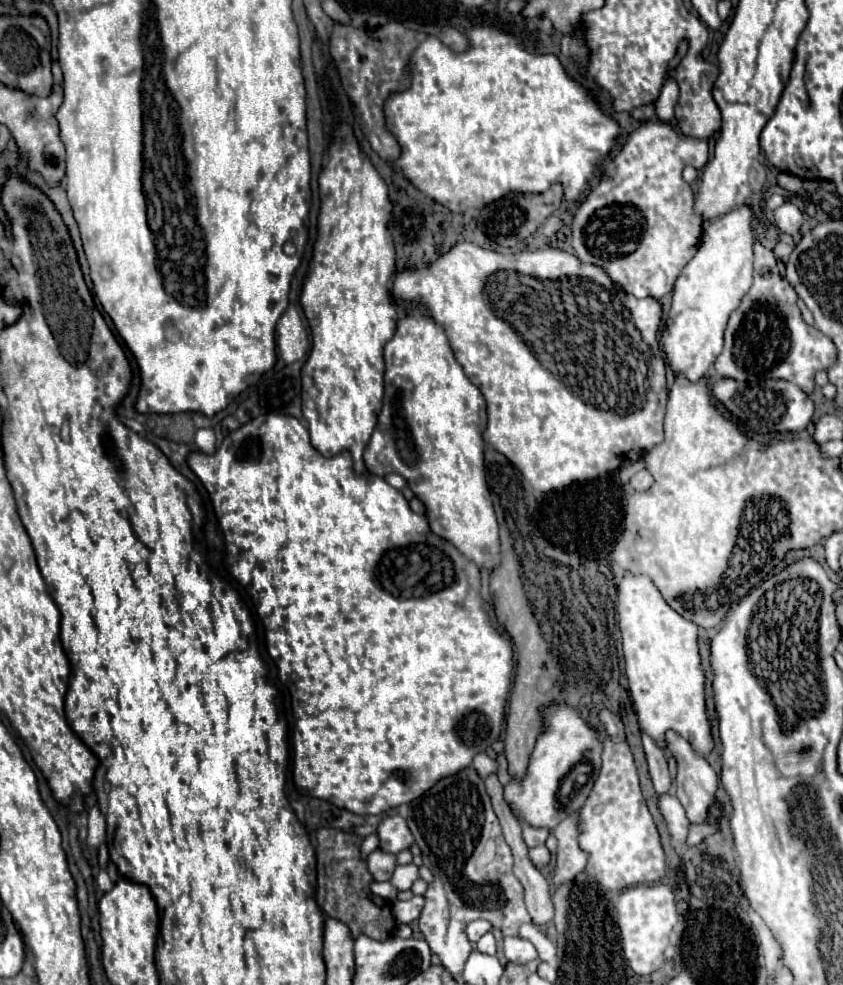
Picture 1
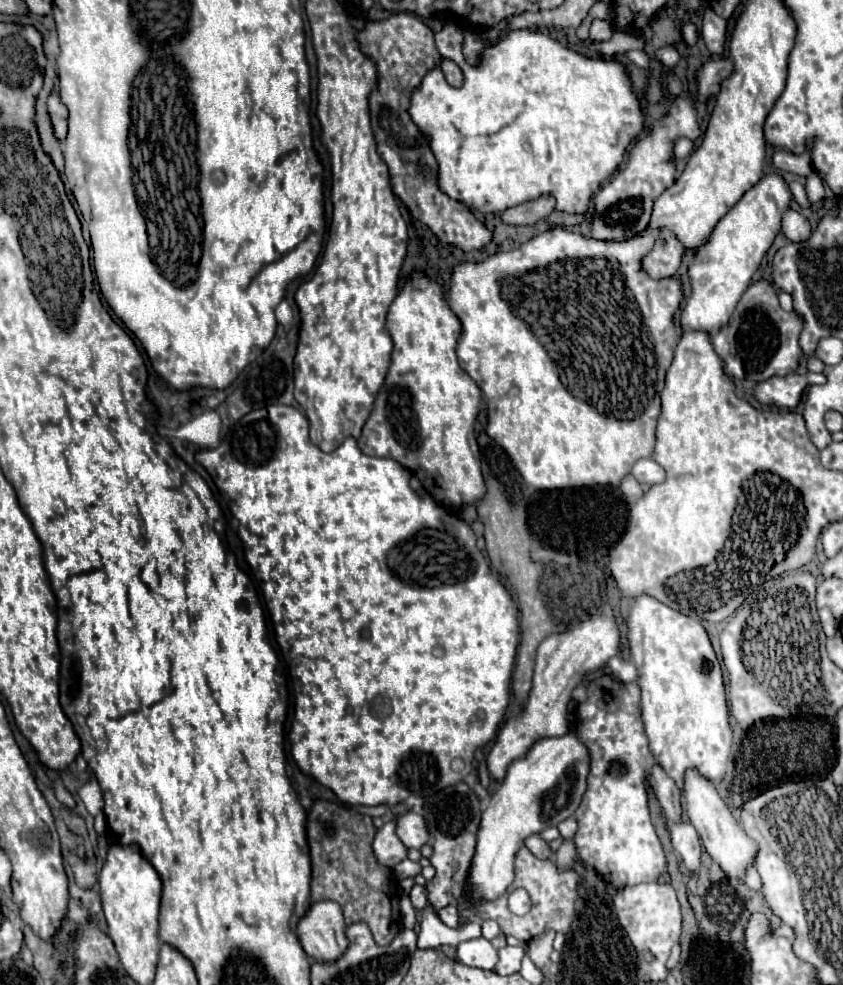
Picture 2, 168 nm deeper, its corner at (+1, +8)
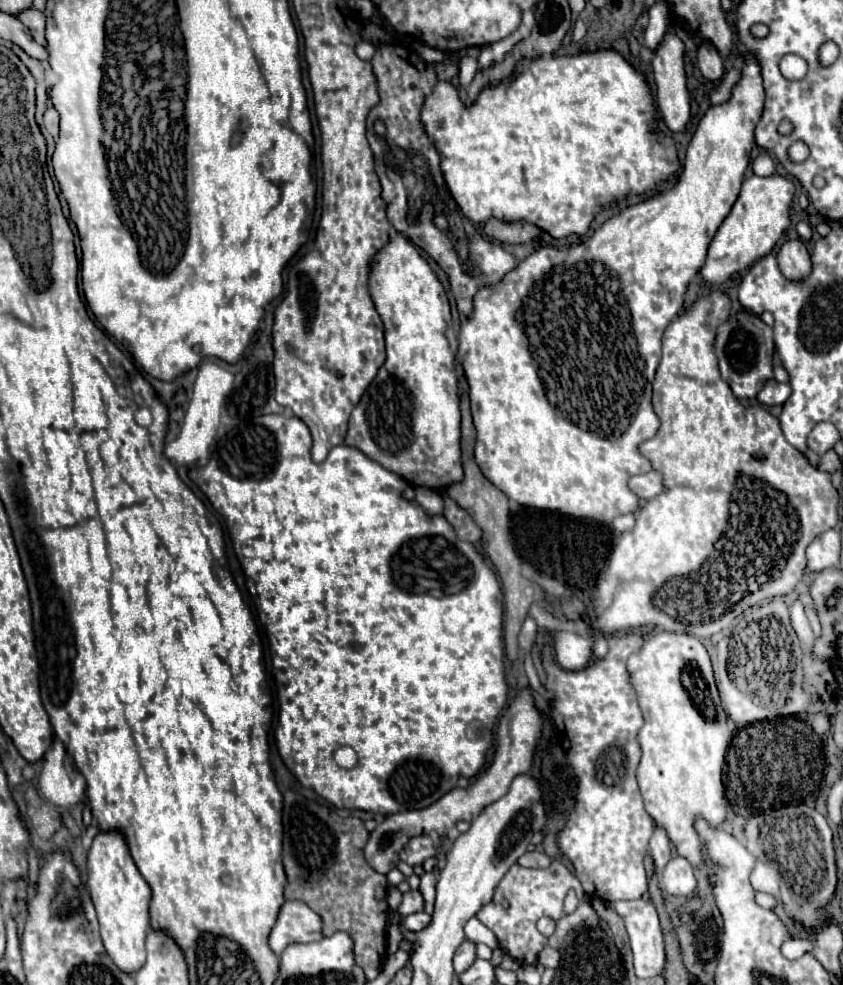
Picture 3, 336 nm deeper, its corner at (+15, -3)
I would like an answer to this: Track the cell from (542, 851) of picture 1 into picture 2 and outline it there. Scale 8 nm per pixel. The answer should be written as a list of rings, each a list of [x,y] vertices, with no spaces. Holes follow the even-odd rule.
[[[537,834],[531,836],[531,838],[527,838],[527,840],[525,840],[525,846],[531,850],[533,856],[537,856],[537,858],[541,858],[541,860],[551,858],[551,854],[553,854],[551,848],[549,848],[549,844],[547,844],[545,840],[541,840]]]

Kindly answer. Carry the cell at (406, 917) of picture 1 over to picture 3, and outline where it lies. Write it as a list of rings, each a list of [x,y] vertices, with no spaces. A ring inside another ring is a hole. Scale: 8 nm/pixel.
[[[409,891],[403,895],[403,903],[399,907],[399,913],[405,917],[405,915],[411,915],[411,913],[417,913],[423,909],[423,895],[419,891]]]

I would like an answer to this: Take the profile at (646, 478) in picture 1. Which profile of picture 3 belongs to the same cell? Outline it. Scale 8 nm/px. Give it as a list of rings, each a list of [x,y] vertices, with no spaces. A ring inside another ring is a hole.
[[[649,471],[649,473],[643,473],[643,475],[633,475],[629,479],[629,487],[645,501],[657,497],[661,491],[663,491],[663,477],[661,473],[657,471]]]

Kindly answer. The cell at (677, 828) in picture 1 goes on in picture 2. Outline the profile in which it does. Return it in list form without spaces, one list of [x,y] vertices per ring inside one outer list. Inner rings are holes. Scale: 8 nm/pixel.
[[[673,822],[669,824],[669,834],[673,840],[673,848],[681,854],[685,866],[689,868],[689,872],[697,872],[699,870],[699,854],[701,854],[701,844],[699,844],[699,836],[695,832],[695,828],[689,822]]]

